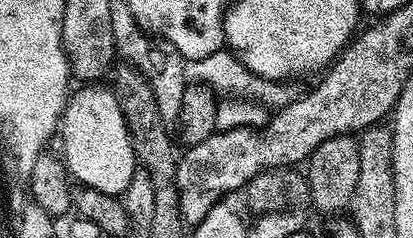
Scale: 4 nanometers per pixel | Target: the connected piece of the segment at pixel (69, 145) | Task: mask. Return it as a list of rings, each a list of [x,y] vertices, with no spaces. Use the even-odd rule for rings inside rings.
[[[89,83],[80,86],[81,89],[77,92],[74,90],[68,98],[67,105],[60,117],[59,140],[61,139],[63,147],[61,157],[68,174],[74,180],[76,178],[79,181],[78,184],[84,188],[99,190],[103,194],[119,197],[132,182],[132,177],[137,171],[137,162],[120,104],[117,103],[114,92],[108,86],[104,85],[103,87],[103,85],[101,83]]]

